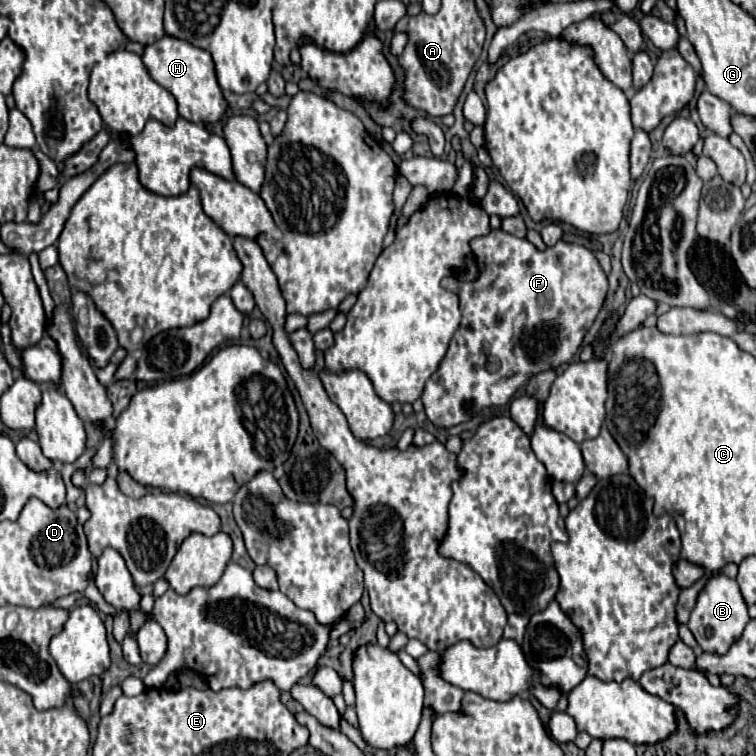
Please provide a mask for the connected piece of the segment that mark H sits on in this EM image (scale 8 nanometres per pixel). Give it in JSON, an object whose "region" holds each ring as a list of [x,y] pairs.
{"region":[[[165,35],[157,43],[145,47],[143,63],[149,69],[151,77],[161,87],[165,87],[167,91],[171,91],[175,95],[175,99],[179,103],[179,115],[183,119],[193,121],[193,123],[217,123],[223,119],[229,105],[227,105],[223,91],[219,89],[211,53],[207,53],[205,49],[199,49],[187,41]]]}

